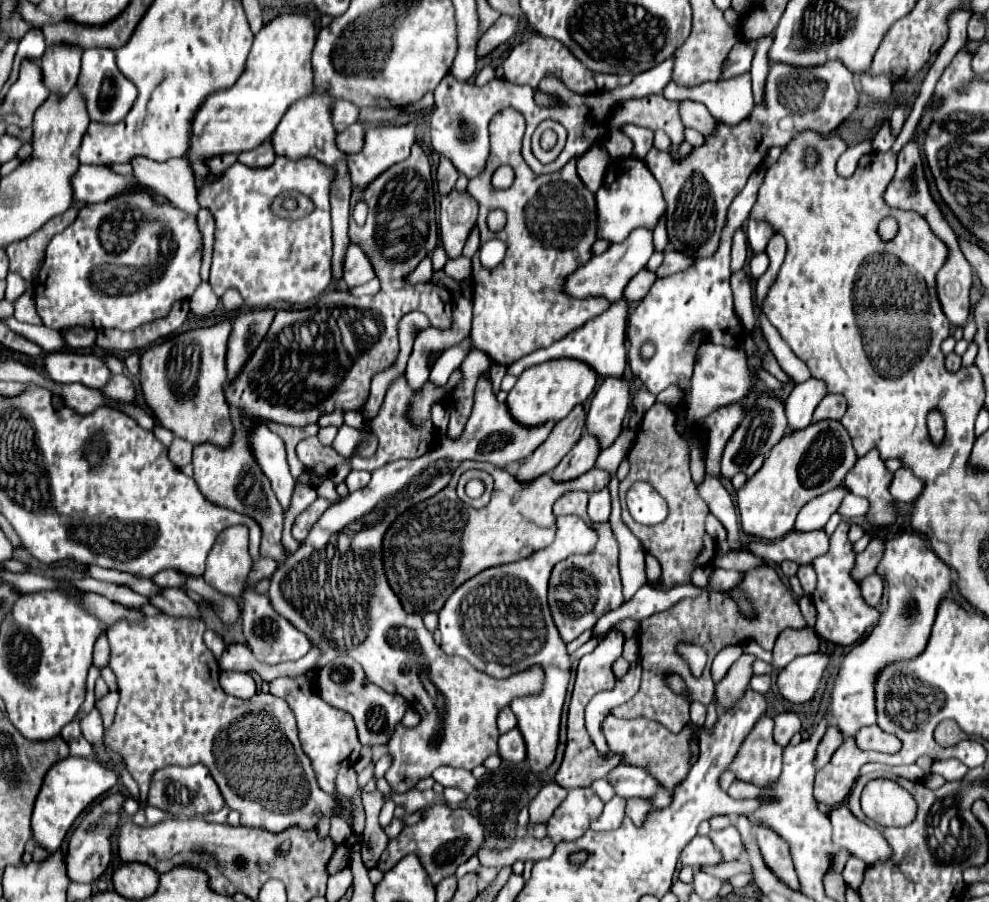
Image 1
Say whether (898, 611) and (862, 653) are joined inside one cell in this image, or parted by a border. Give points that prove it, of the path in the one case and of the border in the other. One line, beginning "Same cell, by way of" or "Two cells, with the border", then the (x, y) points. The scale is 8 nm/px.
Same cell, by way of (882, 632)

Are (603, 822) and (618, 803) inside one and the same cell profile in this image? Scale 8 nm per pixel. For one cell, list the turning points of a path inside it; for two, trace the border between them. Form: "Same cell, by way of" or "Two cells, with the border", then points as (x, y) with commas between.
Same cell, by way of (611, 813)

